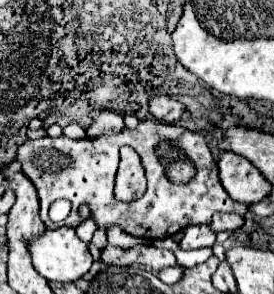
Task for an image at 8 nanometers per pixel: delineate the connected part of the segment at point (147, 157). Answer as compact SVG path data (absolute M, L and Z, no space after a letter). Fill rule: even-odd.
M156 119L140 121L136 129L122 129L120 135L112 137L96 137L96 139L80 139L72 141L68 137L42 137L42 139L26 139L16 153L16 161L22 165L22 173L32 181L32 185L38 191L40 199L40 217L48 229L58 229L60 225L76 227L82 219L78 215L80 205L88 205L94 213L94 221L100 229L106 229L108 225L120 225L126 233L134 237L146 237L146 239L160 239L170 237L180 229L186 229L188 225L208 225L212 221L212 215L216 211L226 213L240 213L244 215L248 211L248 205L240 205L238 201L232 201L228 193L224 193L224 187L220 185L214 157L206 145L206 139L200 133L188 131L180 125L172 123L160 123ZM160 139L192 139L192 161L198 169L196 177L188 185L174 185L166 179L162 165L154 153L154 147ZM130 145L138 151L140 159L144 159L148 189L146 195L142 195L136 201L118 201L114 195L114 179L118 171L120 161L120 147ZM56 199L68 199L72 203L72 213L60 221L54 223L48 217L48 209Z

